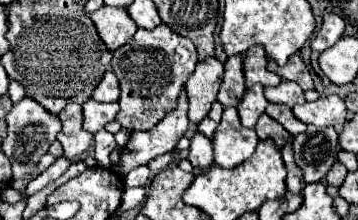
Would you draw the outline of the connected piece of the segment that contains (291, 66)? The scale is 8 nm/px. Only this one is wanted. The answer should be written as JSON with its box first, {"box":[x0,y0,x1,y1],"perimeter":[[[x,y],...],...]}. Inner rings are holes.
{"box":[267,53,313,91],"perimeter":[[[295,53],[295,55],[291,55],[291,57],[289,57],[289,61],[287,61],[283,67],[279,67],[275,61],[269,61],[269,63],[267,63],[267,69],[269,69],[269,71],[273,71],[273,73],[277,73],[281,79],[295,81],[303,91],[313,89],[311,73],[307,71],[305,63],[301,61],[301,57],[299,57],[297,53]]]}

